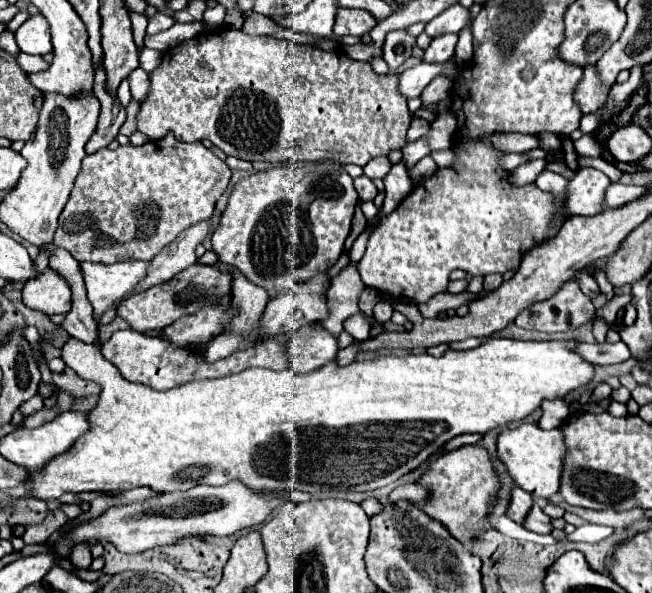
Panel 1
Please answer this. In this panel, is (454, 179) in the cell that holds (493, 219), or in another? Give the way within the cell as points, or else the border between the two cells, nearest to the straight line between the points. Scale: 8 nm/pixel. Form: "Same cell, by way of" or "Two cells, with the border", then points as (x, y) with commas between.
Same cell, by way of (490, 219)

